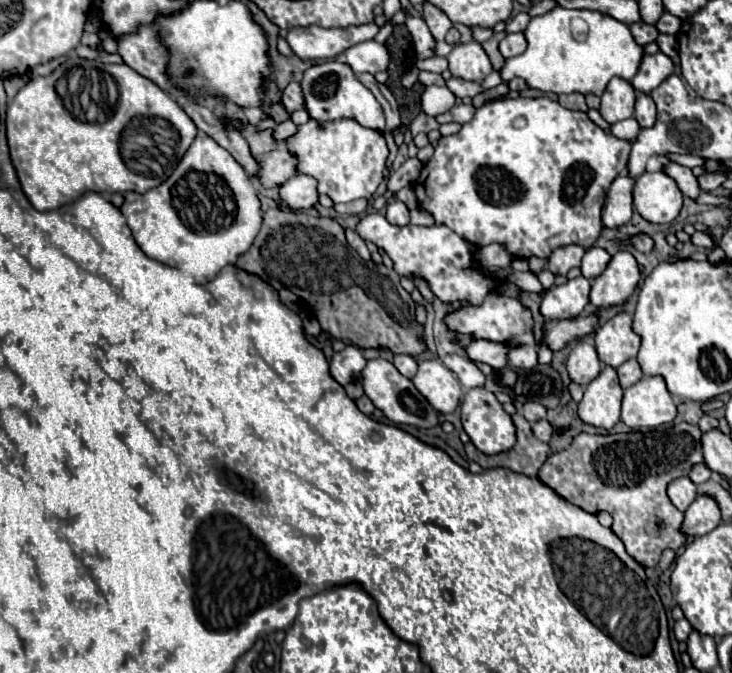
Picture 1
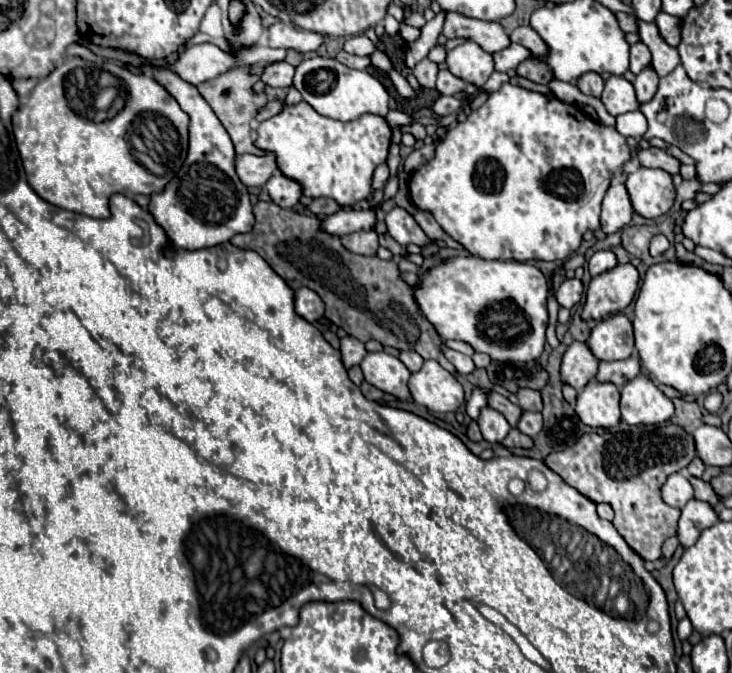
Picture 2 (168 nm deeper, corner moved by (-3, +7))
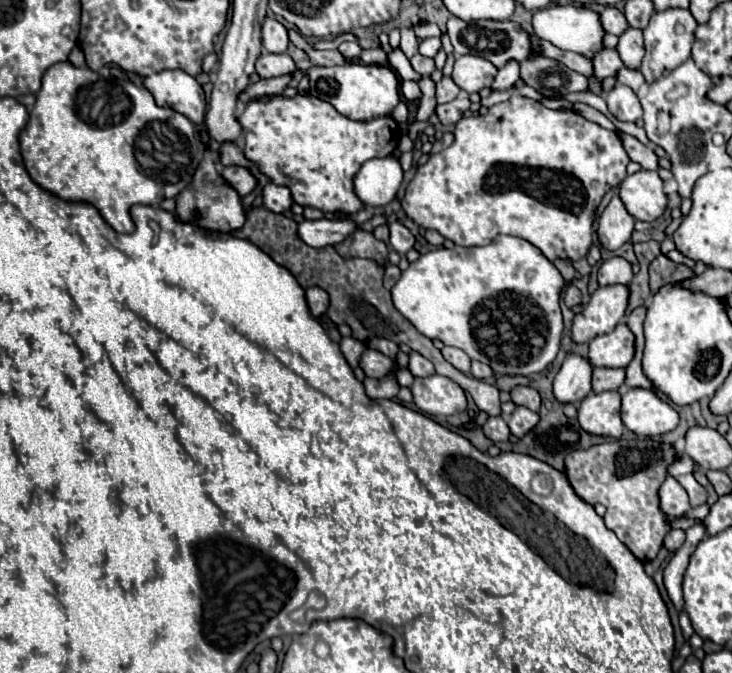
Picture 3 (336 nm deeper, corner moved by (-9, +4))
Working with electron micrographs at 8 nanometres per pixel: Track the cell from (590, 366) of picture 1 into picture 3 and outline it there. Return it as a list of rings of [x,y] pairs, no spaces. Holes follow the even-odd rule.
[[[568,354],[562,362],[560,372],[554,378],[556,400],[562,404],[566,402],[580,404],[580,400],[592,392],[590,376],[592,376],[592,364],[578,354]]]

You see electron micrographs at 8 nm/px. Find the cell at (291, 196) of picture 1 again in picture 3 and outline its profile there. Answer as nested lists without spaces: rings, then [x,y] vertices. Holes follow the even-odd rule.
[[[268,182],[264,186],[264,206],[272,212],[288,212],[292,208],[294,200],[290,196],[290,188],[278,186],[274,182]]]

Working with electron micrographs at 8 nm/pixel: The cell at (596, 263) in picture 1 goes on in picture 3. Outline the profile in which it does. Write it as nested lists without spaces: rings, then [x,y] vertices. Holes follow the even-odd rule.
[[[614,256],[602,262],[598,268],[598,284],[608,286],[608,284],[630,284],[632,280],[632,266],[628,260]]]

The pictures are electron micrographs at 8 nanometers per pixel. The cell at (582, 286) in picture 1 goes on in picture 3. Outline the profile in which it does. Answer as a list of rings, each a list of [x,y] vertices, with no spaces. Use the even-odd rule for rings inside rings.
[[[574,284],[568,286],[566,296],[564,296],[564,302],[566,302],[568,308],[574,308],[574,306],[578,306],[578,304],[582,302],[582,294],[580,294],[580,290],[578,290]]]

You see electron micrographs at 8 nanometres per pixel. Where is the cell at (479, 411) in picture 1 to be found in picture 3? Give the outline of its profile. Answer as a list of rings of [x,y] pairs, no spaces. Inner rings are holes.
[[[494,416],[494,418],[488,418],[486,424],[482,426],[484,434],[492,440],[492,442],[502,442],[502,440],[508,440],[510,438],[510,428],[508,424],[500,418],[500,416]]]

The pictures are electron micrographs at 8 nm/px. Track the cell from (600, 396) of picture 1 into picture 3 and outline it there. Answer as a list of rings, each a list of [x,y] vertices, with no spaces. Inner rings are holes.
[[[590,392],[578,408],[580,426],[598,436],[620,438],[624,424],[620,418],[620,392]]]

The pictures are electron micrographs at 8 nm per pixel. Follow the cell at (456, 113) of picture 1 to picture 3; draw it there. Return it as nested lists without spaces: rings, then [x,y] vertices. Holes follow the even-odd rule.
[[[462,92],[458,98],[454,98],[452,102],[446,102],[446,104],[438,104],[436,106],[436,114],[440,118],[440,122],[444,126],[450,126],[450,124],[456,124],[462,114],[470,108],[470,100],[468,100],[468,94]]]

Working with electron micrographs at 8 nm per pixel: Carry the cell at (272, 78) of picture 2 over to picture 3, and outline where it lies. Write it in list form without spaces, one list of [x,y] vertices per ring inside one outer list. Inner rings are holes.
[[[264,54],[256,62],[256,72],[260,78],[274,78],[274,76],[284,76],[292,74],[296,70],[296,64],[288,54]]]

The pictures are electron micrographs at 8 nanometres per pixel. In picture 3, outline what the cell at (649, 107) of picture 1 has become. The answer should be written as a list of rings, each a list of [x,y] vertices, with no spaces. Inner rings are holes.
[[[680,8],[656,12],[650,18],[650,24],[644,30],[646,56],[644,56],[642,66],[640,66],[640,72],[644,74],[648,84],[658,80],[666,70],[674,70],[674,68],[678,68],[678,64],[682,64],[684,60],[690,58],[690,46],[694,40],[694,28],[696,26],[698,26],[698,22],[694,20],[694,16],[688,10],[680,10]]]

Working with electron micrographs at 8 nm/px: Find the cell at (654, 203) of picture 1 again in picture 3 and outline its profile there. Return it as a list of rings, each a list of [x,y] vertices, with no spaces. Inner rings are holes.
[[[640,170],[632,176],[626,176],[620,184],[620,198],[636,220],[646,222],[660,218],[668,206],[664,180],[658,176],[658,172],[650,170]]]

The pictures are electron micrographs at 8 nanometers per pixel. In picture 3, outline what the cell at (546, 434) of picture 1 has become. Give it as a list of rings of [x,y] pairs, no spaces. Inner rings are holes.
[[[518,406],[508,420],[510,432],[518,438],[526,436],[526,432],[530,432],[530,428],[534,428],[534,424],[538,424],[538,414],[530,412],[528,408],[522,408],[522,406]]]

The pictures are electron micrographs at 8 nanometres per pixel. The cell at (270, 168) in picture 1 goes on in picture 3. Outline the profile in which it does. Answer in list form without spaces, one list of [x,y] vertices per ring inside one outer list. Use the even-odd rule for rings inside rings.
[[[226,166],[222,170],[222,176],[238,190],[240,196],[250,194],[258,186],[258,180],[254,178],[254,174],[250,174],[250,170],[242,166]]]

